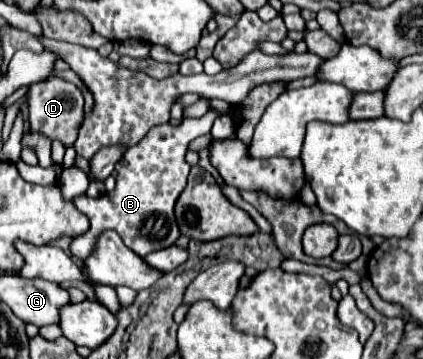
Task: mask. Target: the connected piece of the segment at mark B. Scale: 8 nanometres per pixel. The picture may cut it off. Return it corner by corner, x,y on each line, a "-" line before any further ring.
207,111
201,119
183,119
179,125
163,123
153,127
149,135
141,139
141,143
127,149
123,157
117,161
115,165
117,185
113,191
103,193
99,197
89,197
89,195
75,197
75,207
83,215
87,215
91,225
85,235
77,235
71,241
69,247
71,255
77,257
79,261
85,261
95,251
99,235
107,229
117,231
123,243
139,257
175,245
181,231
177,227
173,207
177,197
187,185
187,175
191,169
189,163
185,161
185,153
193,139
209,133
215,117
219,117
217,111

